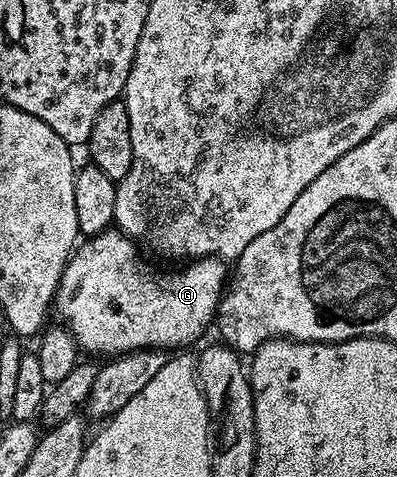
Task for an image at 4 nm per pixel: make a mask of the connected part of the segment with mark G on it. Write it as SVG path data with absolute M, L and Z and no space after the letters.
M108 229L92 235L76 246L61 273L59 287L53 300L58 322L70 331L80 352L102 357L124 355L127 351L148 349L183 349L186 343L199 339L207 326L217 319L219 301L225 294L229 267L218 257L208 257L188 262L180 271L158 271L139 256L136 240L118 229Z

